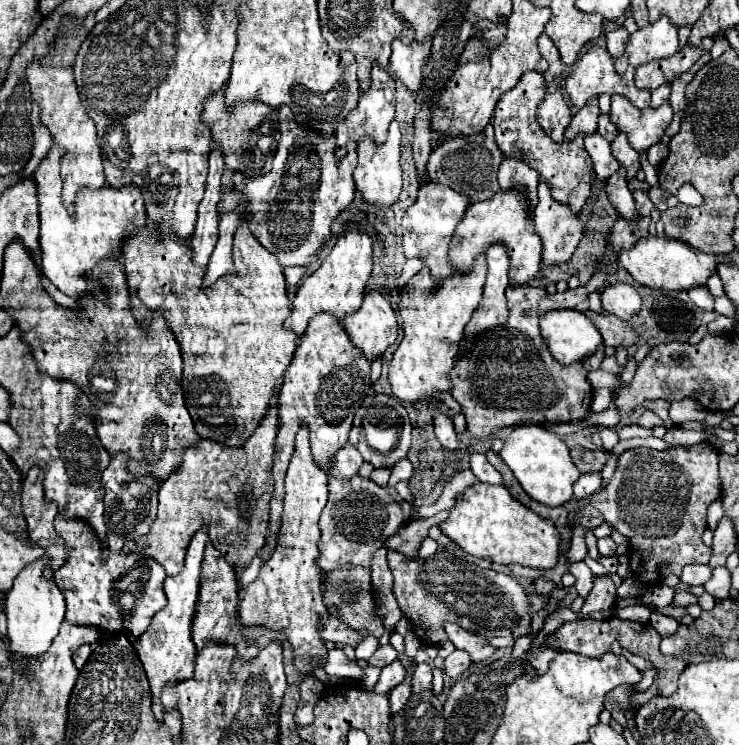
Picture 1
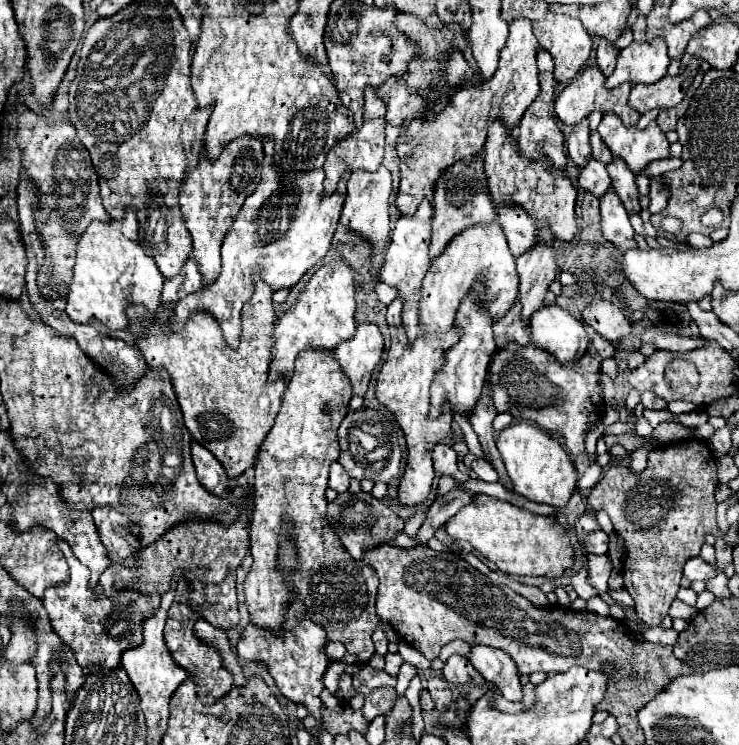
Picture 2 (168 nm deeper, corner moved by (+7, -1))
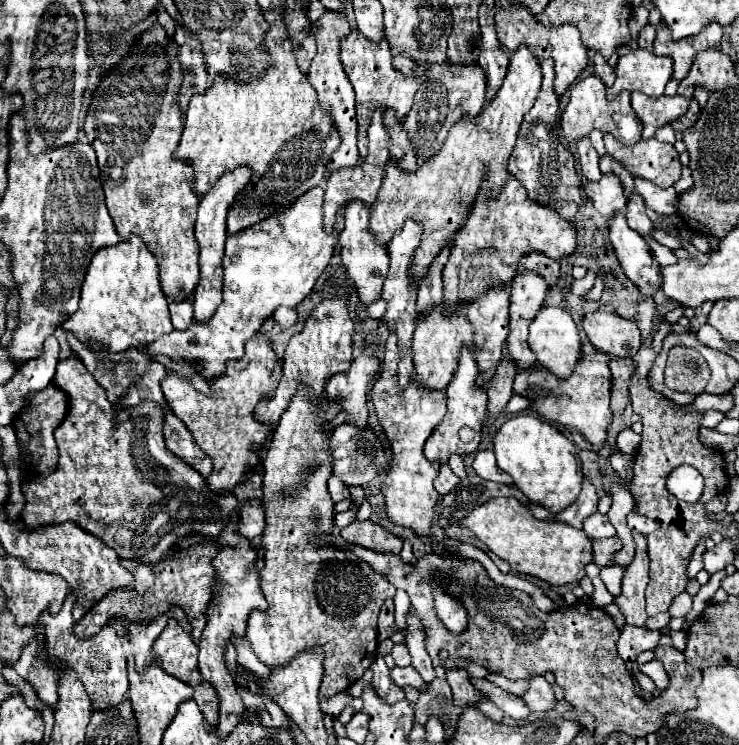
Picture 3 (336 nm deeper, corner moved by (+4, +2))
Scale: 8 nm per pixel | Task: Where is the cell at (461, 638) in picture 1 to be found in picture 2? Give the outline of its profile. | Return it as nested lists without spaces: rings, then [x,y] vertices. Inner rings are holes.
[[[471,645],[469,661],[487,681],[495,683],[501,689],[501,695],[507,701],[521,701],[519,671],[505,651],[485,645]]]

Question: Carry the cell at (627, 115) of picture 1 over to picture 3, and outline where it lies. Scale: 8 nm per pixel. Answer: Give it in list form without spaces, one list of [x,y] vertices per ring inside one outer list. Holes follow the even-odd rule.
[[[604,136],[608,154],[620,162],[632,176],[654,182],[660,188],[670,188],[680,180],[682,164],[672,144],[652,140],[640,140],[636,148],[624,148],[614,136]]]

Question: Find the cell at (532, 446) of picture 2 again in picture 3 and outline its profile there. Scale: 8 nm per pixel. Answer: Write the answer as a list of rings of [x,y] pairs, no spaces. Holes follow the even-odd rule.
[[[522,414],[510,418],[494,436],[494,454],[498,466],[508,472],[532,504],[544,506],[552,514],[566,510],[580,494],[582,470],[576,460],[576,446],[550,422]]]

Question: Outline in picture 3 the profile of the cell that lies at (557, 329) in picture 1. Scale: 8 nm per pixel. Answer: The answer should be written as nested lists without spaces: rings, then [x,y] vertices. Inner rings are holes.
[[[542,306],[536,318],[530,324],[530,336],[528,344],[532,352],[538,358],[538,364],[542,364],[548,372],[552,372],[556,378],[570,378],[574,372],[576,362],[580,360],[580,330],[574,324],[570,312],[566,308],[558,306]]]

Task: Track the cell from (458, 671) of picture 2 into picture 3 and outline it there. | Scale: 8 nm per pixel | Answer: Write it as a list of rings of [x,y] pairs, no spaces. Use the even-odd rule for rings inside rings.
[[[470,678],[470,682],[472,682],[474,688],[478,688],[480,692],[484,692],[498,708],[502,708],[514,720],[522,722],[522,720],[526,720],[530,716],[530,710],[524,704],[522,698],[518,698],[518,696],[514,696],[514,694],[510,694],[510,692],[498,688],[498,686],[494,686],[492,682],[482,680],[482,678]]]

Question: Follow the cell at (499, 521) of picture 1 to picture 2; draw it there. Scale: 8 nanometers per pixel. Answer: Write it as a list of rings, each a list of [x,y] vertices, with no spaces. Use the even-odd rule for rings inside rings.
[[[473,495],[471,503],[465,505],[455,517],[449,519],[449,523],[445,525],[445,531],[459,541],[467,541],[481,557],[493,561],[497,565],[499,571],[509,573],[509,575],[535,575],[535,577],[547,577],[547,579],[555,579],[559,575],[563,575],[565,569],[573,567],[573,547],[569,543],[569,537],[565,533],[565,529],[553,519],[553,517],[543,517],[543,515],[535,515],[527,509],[521,509],[513,503],[507,501],[499,501],[495,497],[489,495]]]

